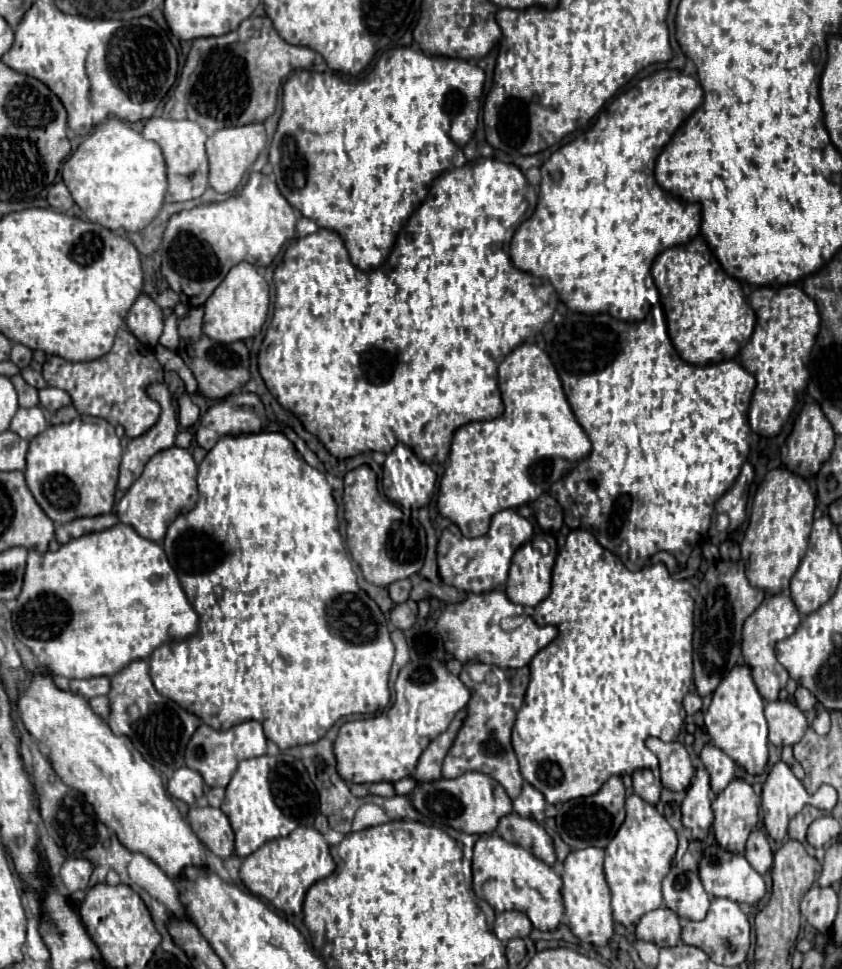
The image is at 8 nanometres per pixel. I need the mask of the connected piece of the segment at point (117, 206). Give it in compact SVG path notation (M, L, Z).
M108 119L96 127L96 131L80 143L74 155L62 167L62 179L72 193L76 205L86 211L86 217L94 223L104 225L106 229L124 229L124 231L142 231L160 211L166 195L166 161L158 143L146 141L142 137L146 121L127 123L120 119Z

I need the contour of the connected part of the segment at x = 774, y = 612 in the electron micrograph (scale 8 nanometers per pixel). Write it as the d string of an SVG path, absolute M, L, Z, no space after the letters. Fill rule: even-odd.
M788 593L780 595L766 595L764 603L746 619L744 631L742 631L742 657L744 665L750 667L752 679L764 697L764 701L776 701L782 687L786 687L788 671L778 663L776 659L776 643L790 637L796 627L800 625L800 613L794 607Z

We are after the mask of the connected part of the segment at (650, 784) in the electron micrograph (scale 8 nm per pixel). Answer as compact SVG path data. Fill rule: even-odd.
M638 769L638 771L634 771L632 781L634 781L634 793L636 795L640 795L644 801L648 801L652 805L659 802L662 784L658 769Z

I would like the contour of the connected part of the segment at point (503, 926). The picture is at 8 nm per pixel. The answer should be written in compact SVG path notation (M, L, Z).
M504 911L496 915L496 923L494 923L494 933L500 941L510 941L510 939L524 939L530 945L530 935L532 931L532 923L526 917L526 913L522 911Z

